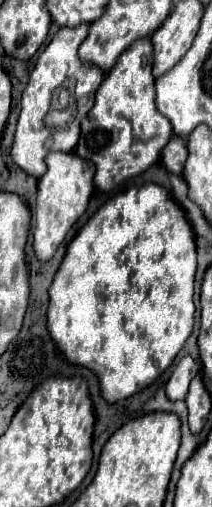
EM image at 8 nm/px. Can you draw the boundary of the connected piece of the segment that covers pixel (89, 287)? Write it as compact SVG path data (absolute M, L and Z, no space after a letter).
M148 183L148 185L140 185L136 189L136 195L130 191L126 191L124 195L116 197L114 201L110 201L108 205L100 207L96 211L96 215L86 223L86 227L72 239L72 243L68 245L66 257L58 269L58 273L54 275L54 281L50 285L50 307L48 307L48 315L46 315L46 325L48 325L48 333L50 337L56 341L58 349L64 353L64 357L70 363L88 367L90 371L96 373L98 383L100 383L100 393L108 403L116 403L120 399L128 399L134 393L142 391L144 387L148 387L160 373L164 373L174 357L178 355L178 351L182 349L184 341L190 337L192 327L194 327L194 275L196 275L196 243L194 243L194 233L182 213L182 209L170 199L168 191L160 185Z

